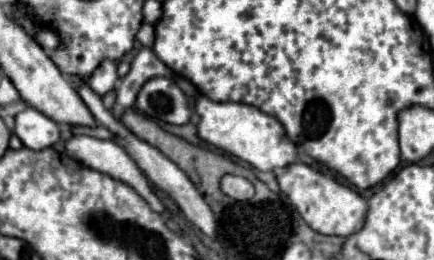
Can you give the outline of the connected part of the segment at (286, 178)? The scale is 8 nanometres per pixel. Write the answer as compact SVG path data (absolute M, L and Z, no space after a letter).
M290 163L288 167L284 167L282 173L276 175L276 181L278 181L280 191L292 201L292 205L298 209L302 219L314 231L318 231L322 235L348 237L350 233L354 233L362 227L362 221L366 215L366 201L350 187L336 183L332 177L318 173L316 169L308 167L306 163Z

